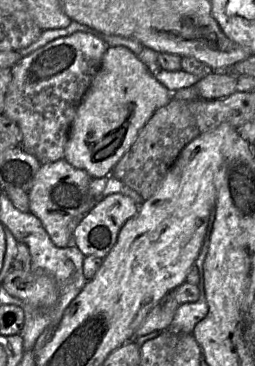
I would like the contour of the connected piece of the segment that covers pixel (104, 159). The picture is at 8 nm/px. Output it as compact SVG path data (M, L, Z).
M123 46L110 47L105 52L98 72L77 107L68 132L64 160L73 167L84 170L91 178L112 176L113 168L130 149L139 131L157 109L171 100L172 92L156 79L137 55Z

